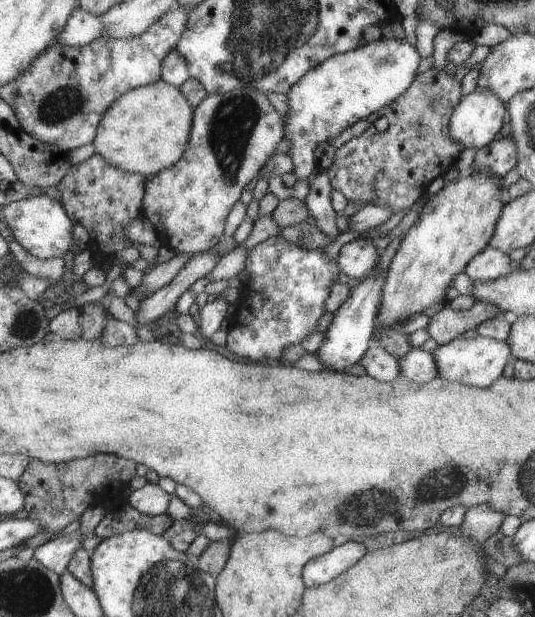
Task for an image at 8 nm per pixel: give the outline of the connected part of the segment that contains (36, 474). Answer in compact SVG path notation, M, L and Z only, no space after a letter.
M111 453L90 454L85 458L78 458L77 460L71 459L60 463L46 463L37 459L29 459L29 464L27 464L25 470L23 470L23 474L21 474L21 476L19 476L19 478L16 480L17 486L21 486L21 494L23 494L23 504L21 504L21 508L25 510L26 517L29 518L29 520L33 520L33 522L37 522L37 526L41 526L41 530L43 530L43 532L60 531L60 529L70 522L73 522L73 520L79 519L81 513L86 507L91 505L101 505L102 500L109 500L109 498L103 498L105 494L107 494L109 486L113 486L113 484L115 484L115 486L117 486L117 494L119 494L119 490L121 490L121 488L123 488L123 486L125 486L125 484L127 484L127 482L129 482L133 476L135 476L136 465L137 463L133 461L128 461L127 459L121 458L120 456L116 456Z

